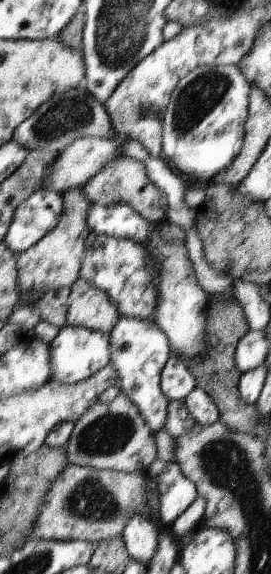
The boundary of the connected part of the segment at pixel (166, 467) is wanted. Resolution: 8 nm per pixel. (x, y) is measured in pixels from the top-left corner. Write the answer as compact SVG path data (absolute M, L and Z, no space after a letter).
M155 459L145 473L156 482L159 492L159 517L162 522L172 524L199 496L196 484L188 479L174 461Z

